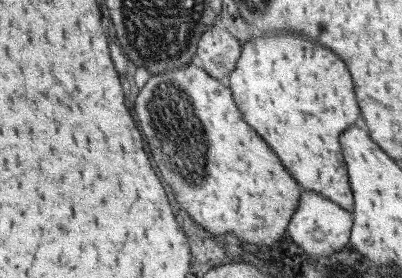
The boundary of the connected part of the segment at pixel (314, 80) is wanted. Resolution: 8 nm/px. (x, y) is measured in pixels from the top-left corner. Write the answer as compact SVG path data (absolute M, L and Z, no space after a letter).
M289 32L255 40L248 38L247 42L241 41L241 46L242 53L235 70L228 78L231 82L231 92L235 96L235 104L239 106L243 120L246 120L255 132L259 132L259 136L267 140L267 144L271 144L279 160L283 160L283 166L302 188L315 190L326 196L327 200L353 213L354 198L339 136L359 118L359 106L355 100L351 74L345 62L321 44L301 36L291 36Z

